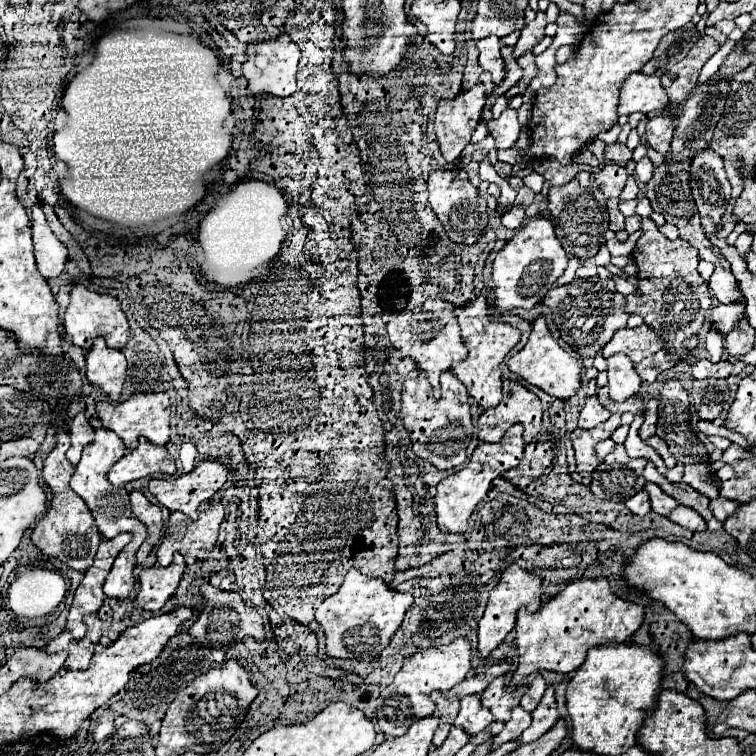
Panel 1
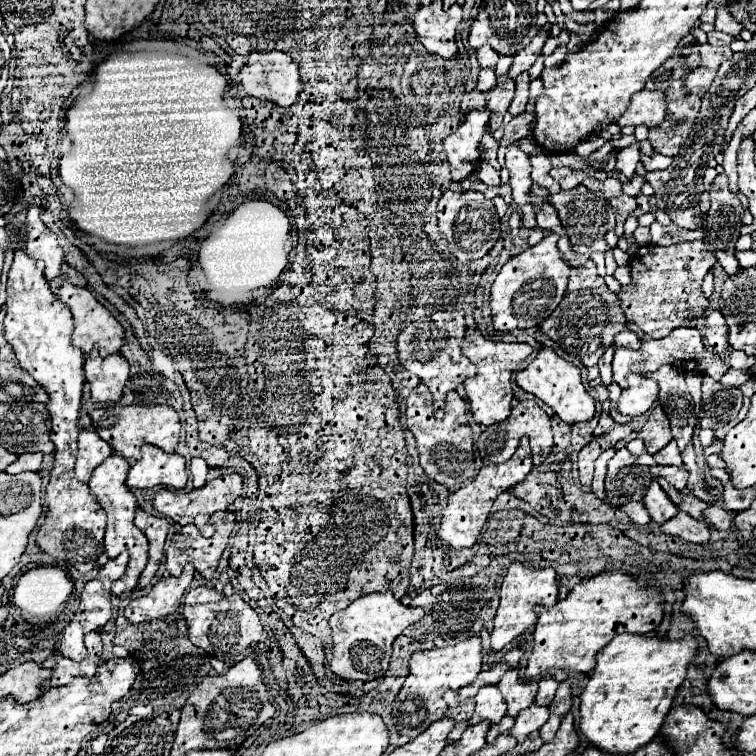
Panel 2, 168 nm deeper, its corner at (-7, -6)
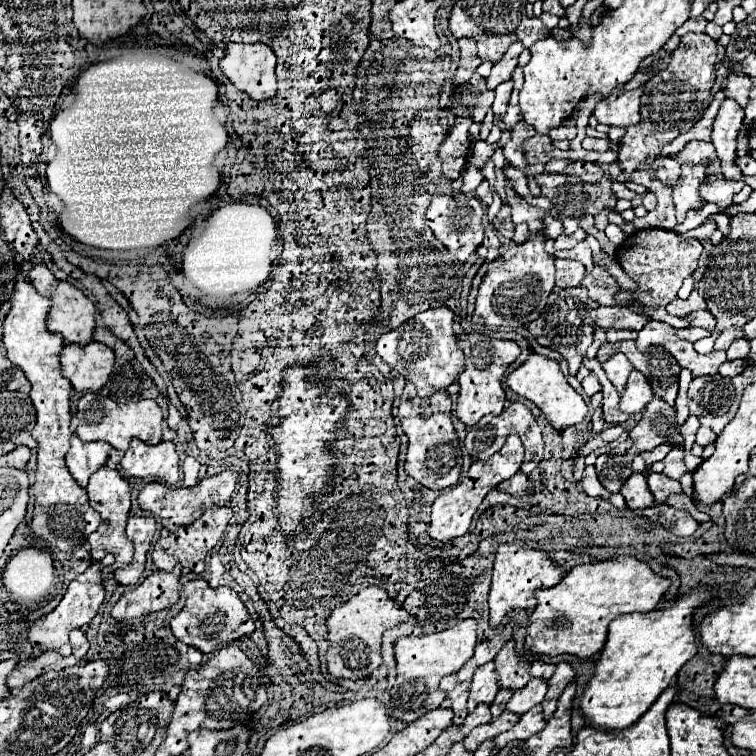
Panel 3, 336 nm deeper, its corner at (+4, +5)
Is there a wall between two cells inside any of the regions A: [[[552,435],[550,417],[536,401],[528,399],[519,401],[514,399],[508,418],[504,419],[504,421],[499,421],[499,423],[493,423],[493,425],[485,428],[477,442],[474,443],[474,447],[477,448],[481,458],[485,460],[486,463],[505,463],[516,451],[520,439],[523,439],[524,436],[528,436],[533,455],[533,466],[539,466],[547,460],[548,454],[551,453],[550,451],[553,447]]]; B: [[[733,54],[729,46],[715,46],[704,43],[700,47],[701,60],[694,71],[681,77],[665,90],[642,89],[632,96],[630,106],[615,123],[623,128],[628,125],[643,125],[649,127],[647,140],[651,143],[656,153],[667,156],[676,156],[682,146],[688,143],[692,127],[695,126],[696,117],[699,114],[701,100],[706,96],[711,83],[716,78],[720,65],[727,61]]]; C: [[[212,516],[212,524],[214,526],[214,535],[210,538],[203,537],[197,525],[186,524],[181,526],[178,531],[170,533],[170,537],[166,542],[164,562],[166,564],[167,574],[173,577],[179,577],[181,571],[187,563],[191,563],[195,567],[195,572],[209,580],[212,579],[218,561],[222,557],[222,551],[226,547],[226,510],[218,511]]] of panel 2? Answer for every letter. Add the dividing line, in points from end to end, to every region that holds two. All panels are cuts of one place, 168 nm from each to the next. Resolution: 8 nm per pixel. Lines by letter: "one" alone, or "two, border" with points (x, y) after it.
A: one
B: two, border (665, 90), (667, 108), (664, 118), (658, 124), (649, 128)
C: one

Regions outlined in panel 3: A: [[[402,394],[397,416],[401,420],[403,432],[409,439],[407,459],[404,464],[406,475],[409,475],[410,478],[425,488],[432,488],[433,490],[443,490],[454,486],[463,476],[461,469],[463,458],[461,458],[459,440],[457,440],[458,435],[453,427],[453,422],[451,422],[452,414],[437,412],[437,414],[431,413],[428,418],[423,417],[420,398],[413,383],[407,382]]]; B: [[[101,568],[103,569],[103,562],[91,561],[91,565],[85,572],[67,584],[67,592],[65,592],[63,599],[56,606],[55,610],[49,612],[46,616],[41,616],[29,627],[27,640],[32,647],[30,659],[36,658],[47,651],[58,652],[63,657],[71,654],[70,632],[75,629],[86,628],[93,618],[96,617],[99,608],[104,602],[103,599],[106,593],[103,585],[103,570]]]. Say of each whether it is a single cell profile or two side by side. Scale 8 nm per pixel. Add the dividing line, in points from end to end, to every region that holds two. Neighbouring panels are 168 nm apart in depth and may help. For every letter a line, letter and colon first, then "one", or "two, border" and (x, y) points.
A: one
B: one

